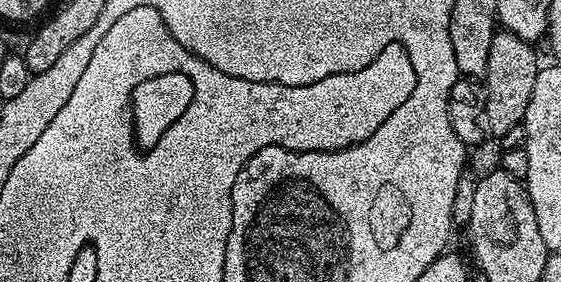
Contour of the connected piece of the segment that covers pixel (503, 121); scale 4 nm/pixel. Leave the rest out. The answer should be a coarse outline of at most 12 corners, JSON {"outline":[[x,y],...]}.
{"outline":[[491,40],[484,123],[499,139],[525,117],[540,70],[535,46]]}

